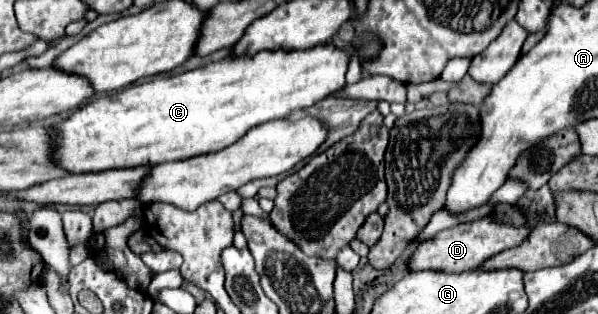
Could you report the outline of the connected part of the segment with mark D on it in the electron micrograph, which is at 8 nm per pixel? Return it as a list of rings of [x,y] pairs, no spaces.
[[[490,216],[474,220],[474,222],[464,222],[454,228],[438,232],[434,238],[418,244],[418,248],[412,252],[412,256],[406,262],[406,268],[412,272],[418,270],[438,270],[446,274],[460,274],[468,270],[476,270],[484,260],[490,256],[518,246],[526,236],[530,234],[530,224],[526,226],[510,226],[510,224],[500,224],[494,222]]]

